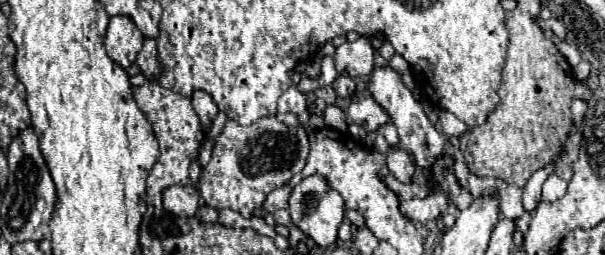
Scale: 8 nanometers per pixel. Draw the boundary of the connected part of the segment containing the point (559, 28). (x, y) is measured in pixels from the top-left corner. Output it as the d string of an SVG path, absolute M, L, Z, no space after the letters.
M551 17L550 19L543 20L541 18L537 18L537 23L543 30L549 28L551 29L554 34L560 39L560 40L565 40L566 37L566 28L564 24L559 21L558 19Z

